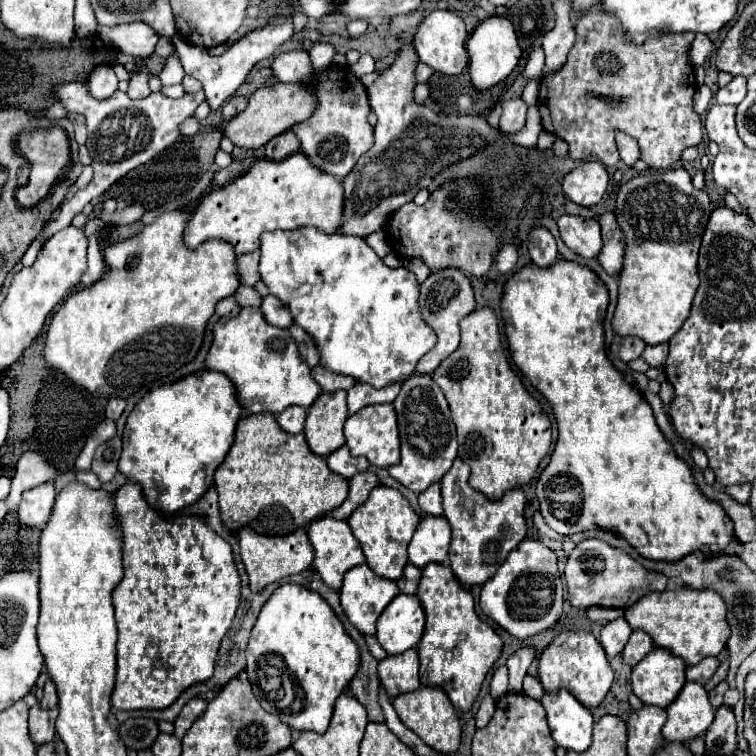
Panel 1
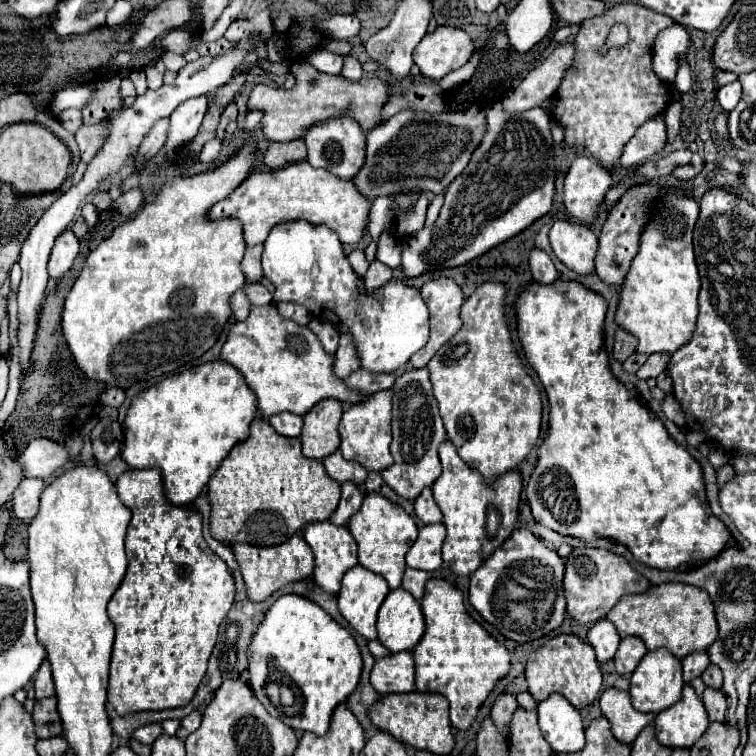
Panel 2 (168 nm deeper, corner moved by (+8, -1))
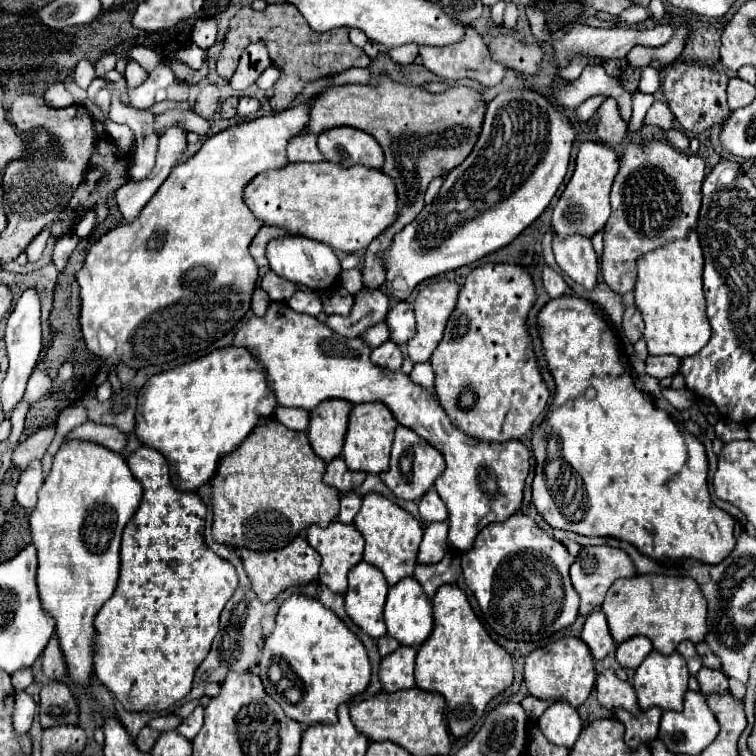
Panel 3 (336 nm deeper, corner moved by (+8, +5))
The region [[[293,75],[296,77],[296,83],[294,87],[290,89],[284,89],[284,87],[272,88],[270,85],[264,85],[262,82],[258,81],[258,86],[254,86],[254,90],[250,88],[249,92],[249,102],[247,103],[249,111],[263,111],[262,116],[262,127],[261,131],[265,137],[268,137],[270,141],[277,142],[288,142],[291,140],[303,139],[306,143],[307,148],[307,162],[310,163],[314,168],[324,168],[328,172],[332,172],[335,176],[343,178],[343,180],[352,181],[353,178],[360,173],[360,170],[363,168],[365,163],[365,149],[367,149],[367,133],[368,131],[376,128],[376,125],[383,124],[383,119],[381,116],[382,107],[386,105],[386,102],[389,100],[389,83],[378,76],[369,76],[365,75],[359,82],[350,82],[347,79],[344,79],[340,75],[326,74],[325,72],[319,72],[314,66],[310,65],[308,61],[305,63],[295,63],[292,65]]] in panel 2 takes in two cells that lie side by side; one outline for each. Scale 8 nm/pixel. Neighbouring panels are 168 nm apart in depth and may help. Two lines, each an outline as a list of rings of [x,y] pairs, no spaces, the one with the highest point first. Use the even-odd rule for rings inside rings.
[[[308,61],[292,65],[292,72],[296,77],[296,83],[291,90],[286,90],[284,87],[272,88],[270,85],[264,85],[260,81],[257,82],[258,86],[254,86],[254,90],[252,88],[249,90],[250,96],[247,108],[249,111],[263,111],[261,131],[270,141],[288,142],[303,139],[308,129],[312,128],[312,126],[342,115],[354,118],[366,133],[376,128],[376,125],[383,124],[381,112],[382,107],[389,100],[389,83],[382,80],[382,78],[365,75],[359,82],[350,82],[340,75],[319,72]]]
[[[337,116],[309,128],[303,138],[307,148],[307,162],[314,168],[324,168],[343,180],[352,181],[365,163],[367,133],[352,117]]]

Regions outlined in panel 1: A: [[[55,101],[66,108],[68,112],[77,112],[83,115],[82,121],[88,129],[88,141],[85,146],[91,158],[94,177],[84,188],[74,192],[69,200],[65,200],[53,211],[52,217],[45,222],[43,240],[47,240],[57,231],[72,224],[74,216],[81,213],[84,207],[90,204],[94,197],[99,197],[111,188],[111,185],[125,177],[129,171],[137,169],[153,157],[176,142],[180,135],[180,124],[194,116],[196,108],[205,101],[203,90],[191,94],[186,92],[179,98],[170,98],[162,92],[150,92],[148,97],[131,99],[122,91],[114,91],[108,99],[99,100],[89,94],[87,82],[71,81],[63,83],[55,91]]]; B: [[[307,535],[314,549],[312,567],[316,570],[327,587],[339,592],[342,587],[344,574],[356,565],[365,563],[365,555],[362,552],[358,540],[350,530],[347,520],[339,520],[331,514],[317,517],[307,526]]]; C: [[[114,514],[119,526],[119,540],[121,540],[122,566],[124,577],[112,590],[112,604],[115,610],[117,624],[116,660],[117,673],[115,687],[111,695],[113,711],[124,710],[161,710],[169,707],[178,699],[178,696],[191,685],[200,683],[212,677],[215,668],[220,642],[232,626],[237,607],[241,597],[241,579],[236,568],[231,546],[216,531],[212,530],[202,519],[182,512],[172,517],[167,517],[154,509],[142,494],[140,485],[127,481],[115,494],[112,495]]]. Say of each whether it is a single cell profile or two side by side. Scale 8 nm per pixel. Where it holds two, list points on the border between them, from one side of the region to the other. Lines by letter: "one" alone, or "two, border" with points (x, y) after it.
A: one
B: one
C: one

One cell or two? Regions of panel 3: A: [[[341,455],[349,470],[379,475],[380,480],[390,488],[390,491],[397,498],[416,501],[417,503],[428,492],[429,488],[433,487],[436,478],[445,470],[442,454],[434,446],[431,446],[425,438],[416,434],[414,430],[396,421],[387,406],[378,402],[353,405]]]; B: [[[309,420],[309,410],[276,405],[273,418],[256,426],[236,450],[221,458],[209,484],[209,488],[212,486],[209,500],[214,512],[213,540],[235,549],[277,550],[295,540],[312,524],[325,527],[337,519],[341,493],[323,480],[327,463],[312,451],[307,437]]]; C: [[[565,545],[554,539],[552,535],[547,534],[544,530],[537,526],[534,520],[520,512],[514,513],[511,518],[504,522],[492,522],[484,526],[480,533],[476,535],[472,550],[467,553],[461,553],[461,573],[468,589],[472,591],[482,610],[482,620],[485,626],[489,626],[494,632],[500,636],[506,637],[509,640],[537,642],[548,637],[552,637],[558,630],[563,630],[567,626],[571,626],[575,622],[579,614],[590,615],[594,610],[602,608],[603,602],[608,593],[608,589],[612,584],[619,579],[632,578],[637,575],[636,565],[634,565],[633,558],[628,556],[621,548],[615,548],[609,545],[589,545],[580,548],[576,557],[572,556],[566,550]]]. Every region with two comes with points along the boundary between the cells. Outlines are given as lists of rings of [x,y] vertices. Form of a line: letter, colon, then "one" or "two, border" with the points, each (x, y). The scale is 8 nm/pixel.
A: two, border (399, 423), (394, 428), (388, 466), (378, 474)
B: two, border (273, 416), (290, 429), (306, 431)
C: two, border (575, 557), (569, 566), (568, 577), (578, 597), (579, 613)

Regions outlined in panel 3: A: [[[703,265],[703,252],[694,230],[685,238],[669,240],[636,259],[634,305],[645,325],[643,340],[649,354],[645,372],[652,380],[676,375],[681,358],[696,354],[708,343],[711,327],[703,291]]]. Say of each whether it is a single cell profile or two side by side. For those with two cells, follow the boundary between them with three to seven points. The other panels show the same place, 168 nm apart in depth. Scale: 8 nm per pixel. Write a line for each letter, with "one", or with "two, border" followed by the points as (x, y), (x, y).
A: two, border (649, 355), (672, 354), (680, 359)

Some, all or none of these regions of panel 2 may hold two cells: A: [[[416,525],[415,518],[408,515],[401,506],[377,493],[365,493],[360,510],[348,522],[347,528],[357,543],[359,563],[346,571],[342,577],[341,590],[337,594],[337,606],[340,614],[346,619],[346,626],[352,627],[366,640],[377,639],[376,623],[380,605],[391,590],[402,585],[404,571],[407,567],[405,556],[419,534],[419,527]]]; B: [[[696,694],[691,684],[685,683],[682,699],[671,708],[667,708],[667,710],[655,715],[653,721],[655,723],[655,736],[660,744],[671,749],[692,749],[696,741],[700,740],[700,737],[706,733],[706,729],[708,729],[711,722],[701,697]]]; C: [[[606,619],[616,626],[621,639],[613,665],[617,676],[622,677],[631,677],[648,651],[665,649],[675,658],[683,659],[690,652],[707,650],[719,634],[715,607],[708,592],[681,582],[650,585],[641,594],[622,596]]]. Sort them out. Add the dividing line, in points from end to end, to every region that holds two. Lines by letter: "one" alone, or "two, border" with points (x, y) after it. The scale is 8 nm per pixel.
A: two, border (358, 563), (379, 573), (385, 579), (390, 590)
B: one
C: two, border (621, 639), (627, 635), (636, 635), (648, 650)

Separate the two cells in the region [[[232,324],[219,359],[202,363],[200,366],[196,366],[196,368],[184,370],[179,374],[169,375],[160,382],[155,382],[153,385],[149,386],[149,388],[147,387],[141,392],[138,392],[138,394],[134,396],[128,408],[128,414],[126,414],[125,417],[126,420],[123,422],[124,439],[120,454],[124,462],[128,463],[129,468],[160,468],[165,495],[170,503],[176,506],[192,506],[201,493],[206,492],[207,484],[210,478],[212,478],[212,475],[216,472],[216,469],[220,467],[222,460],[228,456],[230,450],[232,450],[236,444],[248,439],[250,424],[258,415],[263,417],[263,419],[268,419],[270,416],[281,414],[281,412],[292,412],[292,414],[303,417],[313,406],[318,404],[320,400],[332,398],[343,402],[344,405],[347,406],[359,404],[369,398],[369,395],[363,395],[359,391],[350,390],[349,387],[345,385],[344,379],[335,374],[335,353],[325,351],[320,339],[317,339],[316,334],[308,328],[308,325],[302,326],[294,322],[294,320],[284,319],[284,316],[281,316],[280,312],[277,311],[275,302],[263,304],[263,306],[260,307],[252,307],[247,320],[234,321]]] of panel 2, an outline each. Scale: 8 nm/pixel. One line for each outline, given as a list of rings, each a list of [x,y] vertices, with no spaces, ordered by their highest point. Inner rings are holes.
[[[275,302],[252,307],[247,320],[232,324],[219,359],[241,372],[247,386],[256,395],[258,414],[263,419],[281,412],[303,417],[320,400],[328,398],[343,402],[345,406],[359,404],[369,398],[369,395],[350,390],[345,385],[344,379],[335,374],[335,353],[325,351],[308,325],[284,319]]]
[[[213,359],[155,382],[134,396],[123,422],[121,455],[129,468],[160,468],[165,495],[171,504],[192,506],[236,444],[248,439],[250,424],[257,418],[256,395],[237,368],[222,359]]]

